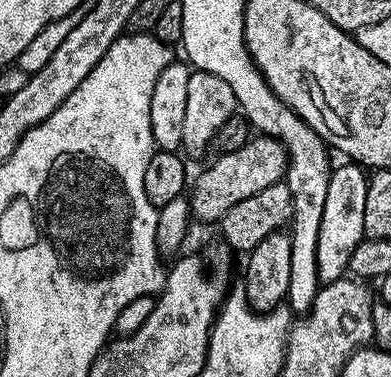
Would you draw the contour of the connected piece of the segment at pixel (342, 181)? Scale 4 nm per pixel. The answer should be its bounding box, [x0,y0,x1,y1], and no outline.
[316,162,368,284]

